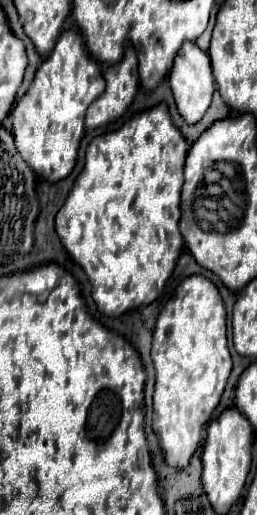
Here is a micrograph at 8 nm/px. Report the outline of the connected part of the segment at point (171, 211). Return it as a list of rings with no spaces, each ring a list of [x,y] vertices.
[[[165,104],[133,116],[121,128],[107,136],[97,136],[89,144],[85,168],[55,218],[61,244],[85,270],[93,286],[93,300],[99,312],[107,316],[121,316],[135,306],[155,302],[184,248],[179,220],[183,166],[189,152],[187,140],[175,128]]]

